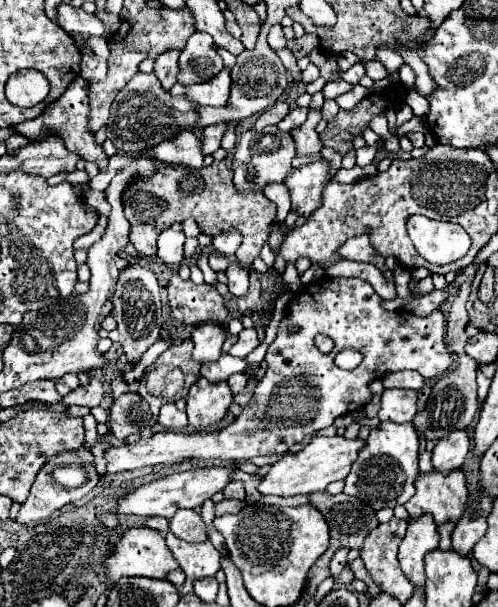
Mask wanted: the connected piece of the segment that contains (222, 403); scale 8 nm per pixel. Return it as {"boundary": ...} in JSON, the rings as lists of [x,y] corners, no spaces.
{"boundary":[[[198,379],[186,397],[188,423],[194,429],[204,429],[216,425],[224,419],[232,403],[232,391],[226,381],[222,385],[210,385],[206,379]]]}

